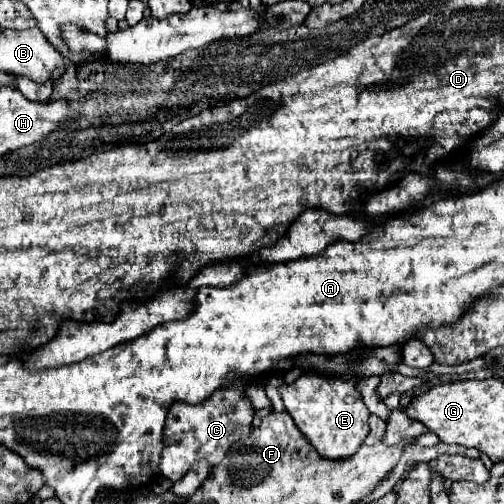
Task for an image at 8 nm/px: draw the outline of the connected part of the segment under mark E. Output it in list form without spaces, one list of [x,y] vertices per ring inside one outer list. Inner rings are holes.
[[[303,374],[293,384],[281,384],[279,394],[285,410],[309,444],[329,460],[345,460],[359,450],[369,434],[369,410],[353,382],[325,380],[315,374]]]

